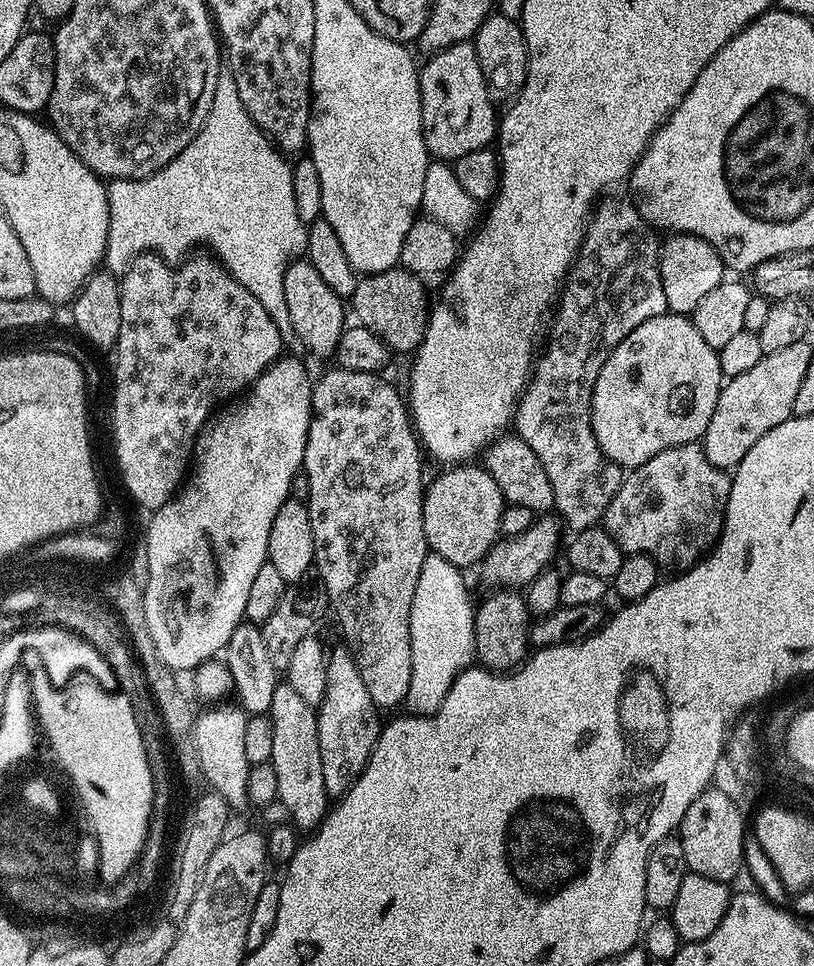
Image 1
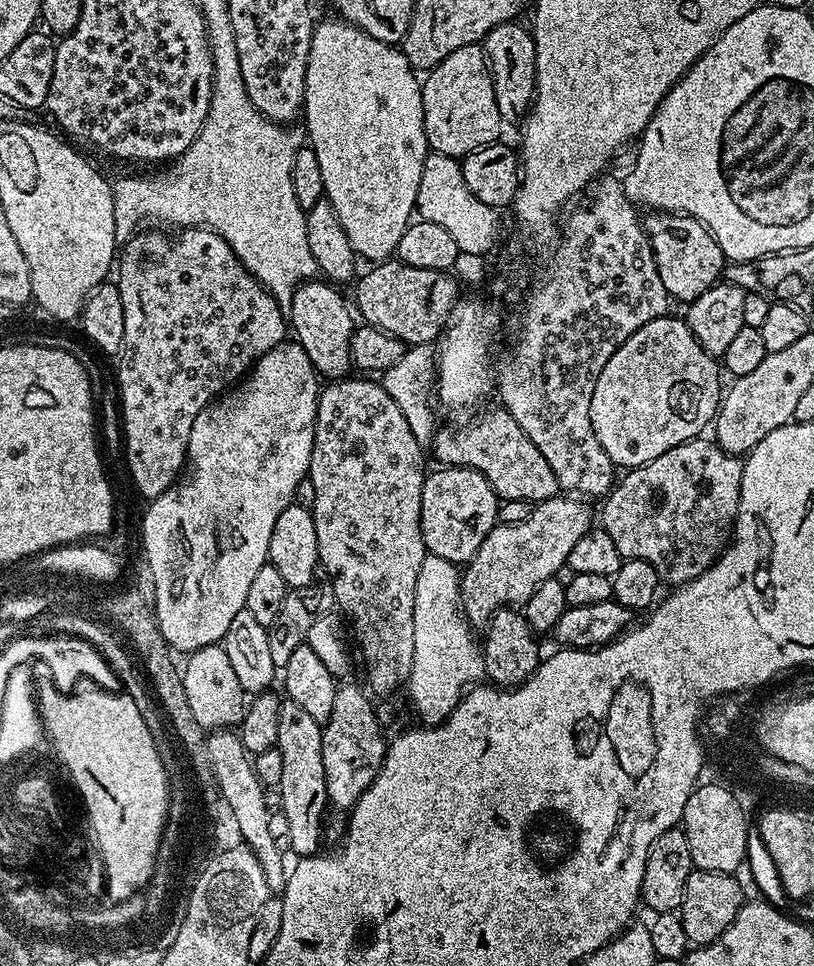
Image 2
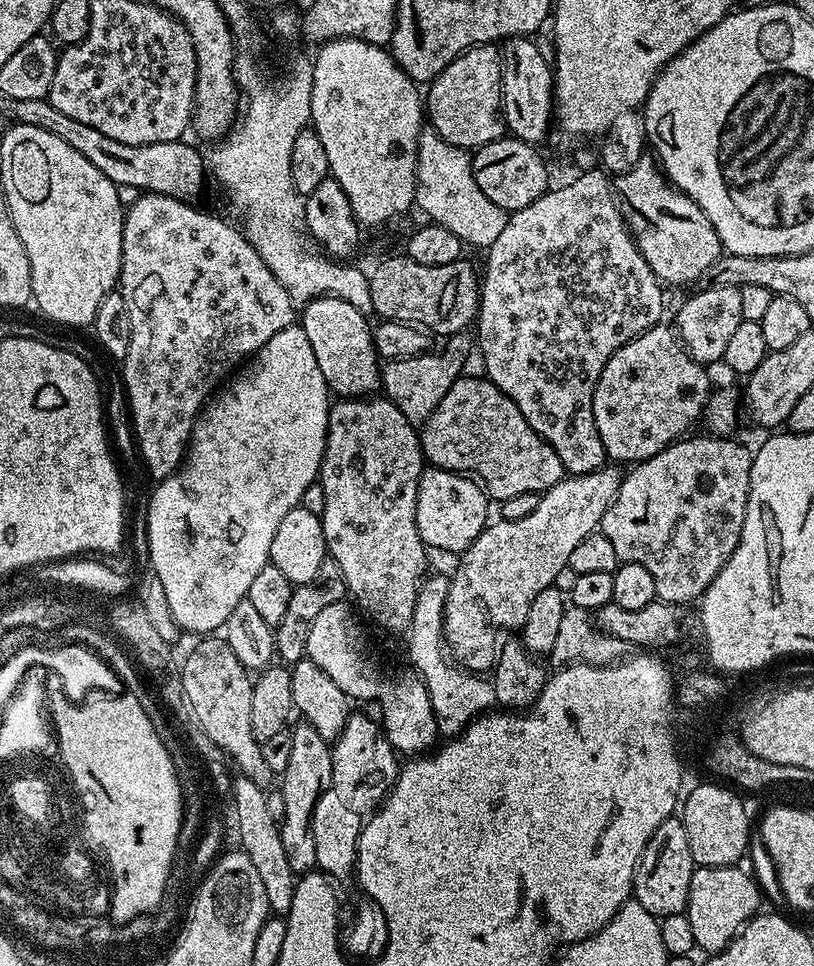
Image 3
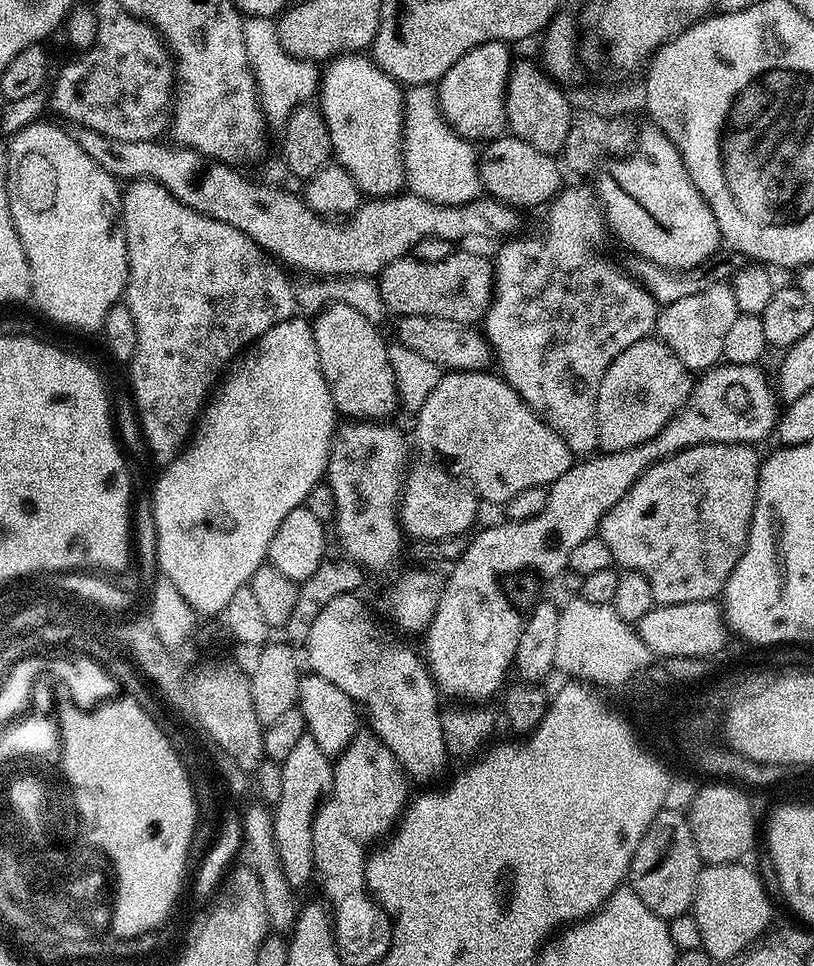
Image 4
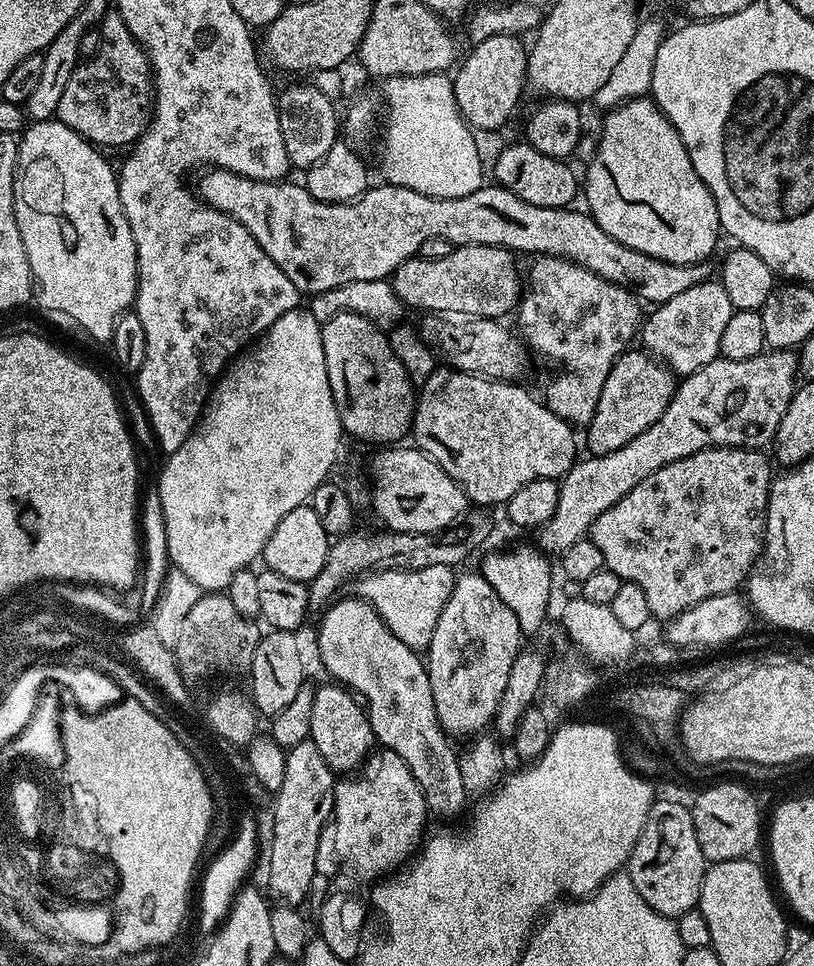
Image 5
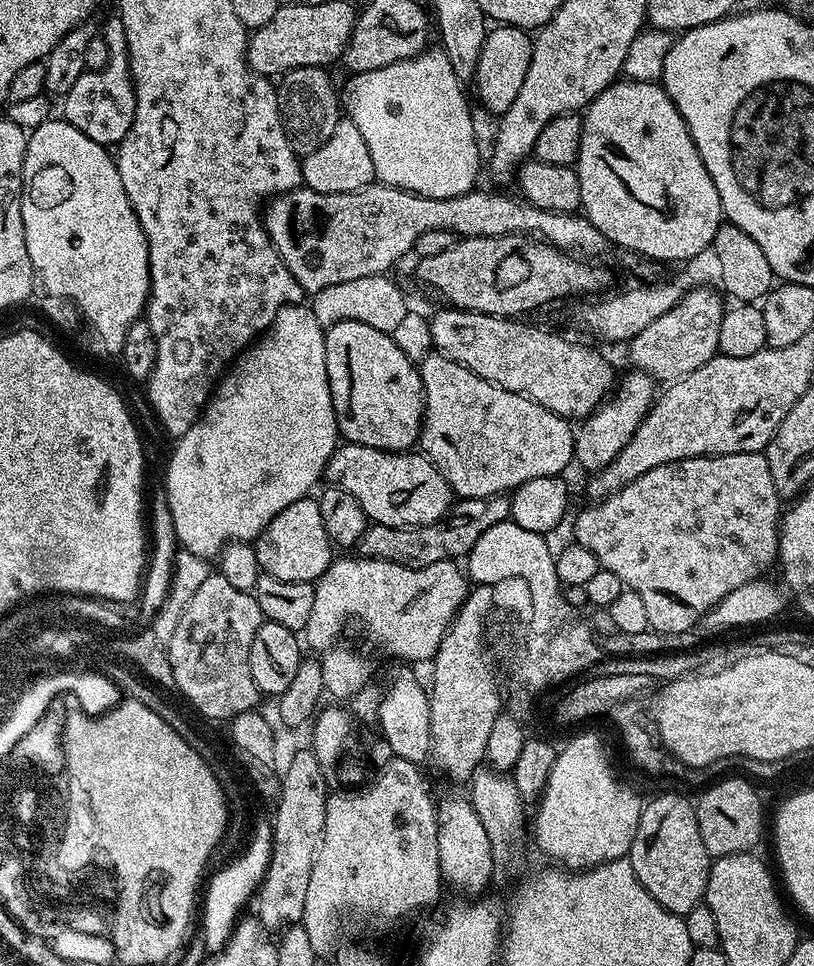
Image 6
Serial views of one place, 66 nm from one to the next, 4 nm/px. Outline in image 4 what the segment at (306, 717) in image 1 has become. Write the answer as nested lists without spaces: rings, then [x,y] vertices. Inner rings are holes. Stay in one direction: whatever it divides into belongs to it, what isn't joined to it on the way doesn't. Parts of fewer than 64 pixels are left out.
[[[305,734],[298,738],[298,742],[290,749],[289,756],[280,764],[282,770],[282,798],[274,805],[272,821],[274,822],[274,842],[278,842],[278,858],[282,858],[282,874],[286,874],[286,882],[294,889],[303,889],[302,886],[314,876],[313,835],[311,827],[317,808],[332,790],[332,765],[333,761],[322,750],[318,750],[318,742]]]

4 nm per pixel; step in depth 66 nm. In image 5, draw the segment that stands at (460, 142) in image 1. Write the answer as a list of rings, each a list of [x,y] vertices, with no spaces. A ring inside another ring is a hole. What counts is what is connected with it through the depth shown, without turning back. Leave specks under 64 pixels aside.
[[[494,34],[485,40],[475,41],[471,45],[473,47],[472,53],[465,60],[463,57],[459,61],[454,72],[452,85],[454,86],[456,101],[460,107],[460,113],[464,115],[465,122],[473,129],[479,130],[481,128],[484,132],[492,132],[495,128],[502,127],[515,114],[516,107],[520,104],[520,95],[526,92],[528,78],[528,48],[522,41],[523,39],[520,36]]]

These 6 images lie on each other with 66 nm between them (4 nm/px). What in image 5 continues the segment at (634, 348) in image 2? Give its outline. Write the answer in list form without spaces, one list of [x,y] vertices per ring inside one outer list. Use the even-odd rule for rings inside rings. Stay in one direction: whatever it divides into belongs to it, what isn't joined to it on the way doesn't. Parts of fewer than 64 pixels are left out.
[[[625,350],[613,363],[602,386],[594,416],[586,425],[587,451],[591,455],[614,454],[614,450],[622,450],[626,442],[638,438],[642,430],[650,430],[650,426],[662,418],[662,410],[666,410],[670,398],[676,393],[677,381],[669,369],[643,350],[632,351]]]

